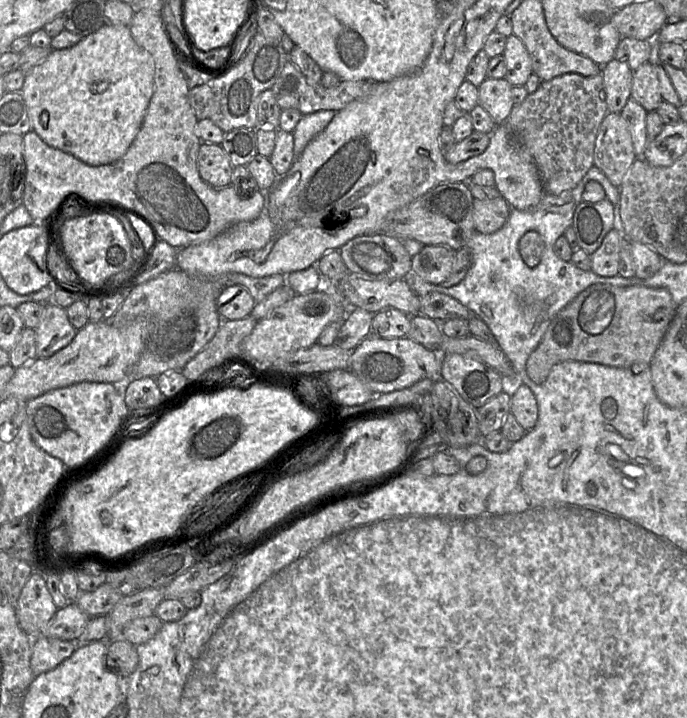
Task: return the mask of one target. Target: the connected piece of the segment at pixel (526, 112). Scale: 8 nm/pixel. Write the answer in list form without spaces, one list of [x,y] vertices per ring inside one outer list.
[[[565,73],[551,80],[542,81],[535,92],[528,94],[521,104],[513,107],[505,124],[513,137],[531,154],[545,194],[558,196],[574,188],[594,165],[595,141],[601,122],[607,113],[601,73],[588,77],[578,73]]]

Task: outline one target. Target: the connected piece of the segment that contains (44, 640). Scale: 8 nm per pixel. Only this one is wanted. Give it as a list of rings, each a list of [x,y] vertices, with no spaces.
[[[31,637],[32,654],[30,664],[35,675],[50,671],[70,657],[77,648],[77,642],[51,637]]]

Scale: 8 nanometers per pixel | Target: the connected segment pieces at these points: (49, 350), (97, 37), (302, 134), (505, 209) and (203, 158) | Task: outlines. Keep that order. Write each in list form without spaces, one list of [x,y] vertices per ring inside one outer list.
[[[47,302],[36,332],[37,358],[49,358],[71,343],[78,330],[70,323],[66,309]]]
[[[106,23],[76,45],[52,50],[27,74],[21,94],[32,130],[49,146],[68,153],[90,166],[119,160],[137,136],[154,92],[154,61],[134,40],[129,26]]]
[[[321,110],[302,115],[292,132],[295,159],[303,152],[307,144],[321,133],[334,118],[336,111]]]
[[[503,197],[489,201],[474,199],[473,219],[477,232],[492,234],[507,222],[512,208]]]
[[[202,142],[197,155],[200,177],[213,187],[231,184],[233,166],[220,144]]]

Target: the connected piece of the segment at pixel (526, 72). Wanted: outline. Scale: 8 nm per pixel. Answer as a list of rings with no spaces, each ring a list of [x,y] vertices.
[[[513,33],[506,38],[503,56],[506,65],[504,78],[512,86],[524,86],[533,73],[532,60],[523,42]]]

